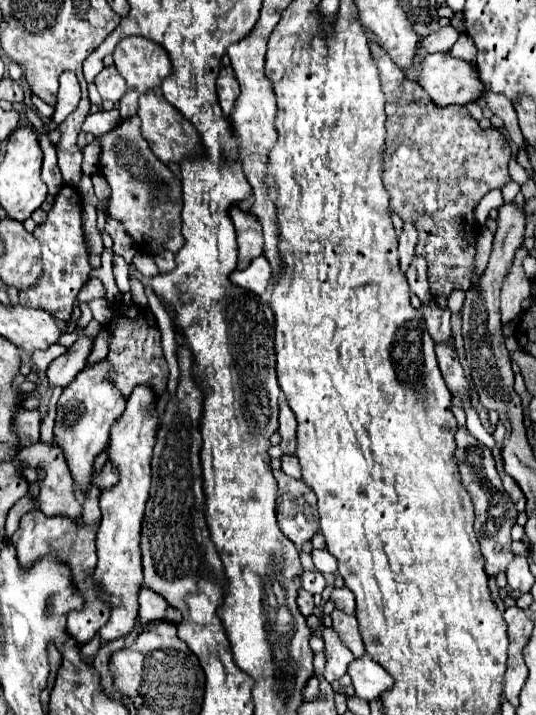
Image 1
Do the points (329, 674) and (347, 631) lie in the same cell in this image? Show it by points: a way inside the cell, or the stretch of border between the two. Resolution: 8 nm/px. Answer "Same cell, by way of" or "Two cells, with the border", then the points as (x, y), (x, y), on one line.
Two cells, with the border (331, 627), (338, 633), (344, 646), (349, 648), (355, 657)

